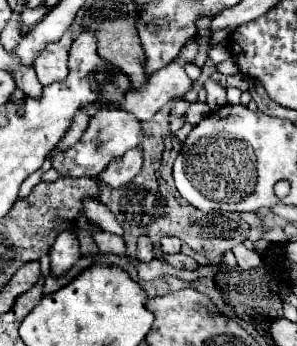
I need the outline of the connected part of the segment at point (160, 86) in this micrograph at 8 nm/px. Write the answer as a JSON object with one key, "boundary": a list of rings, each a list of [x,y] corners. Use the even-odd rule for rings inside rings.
{"boundary":[[[194,36],[190,40],[176,62],[170,66],[164,66],[160,72],[154,72],[146,86],[138,90],[130,90],[126,98],[120,102],[120,108],[134,112],[138,120],[150,120],[164,104],[168,104],[174,98],[180,98],[186,94],[186,90],[192,86],[192,80],[186,76],[184,66],[190,64],[198,54],[200,38]]]}

